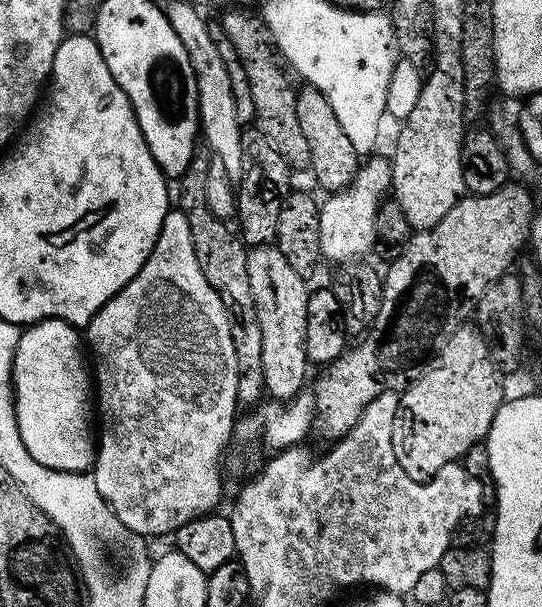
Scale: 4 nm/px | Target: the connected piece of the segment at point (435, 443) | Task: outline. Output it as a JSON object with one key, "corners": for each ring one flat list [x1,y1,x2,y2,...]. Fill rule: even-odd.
{"corners":[[462,324,462,327,447,340,442,346,442,351,437,351,436,357,423,369,422,375,416,381,410,383,405,390,401,391,398,399,398,407,396,408,396,416,392,424,392,452,396,452,396,460,400,464,400,468,404,468,404,472,408,472,408,476,412,476,412,480,417,482,427,482,433,474,440,472,440,468,457,463,462,460,465,454,474,445,481,443,486,435,490,432,490,425,496,416,496,412,501,408,503,399,503,375,499,373,498,366,493,362,493,358,489,352,489,346,486,343,486,335,482,334,478,328,470,324]]}

